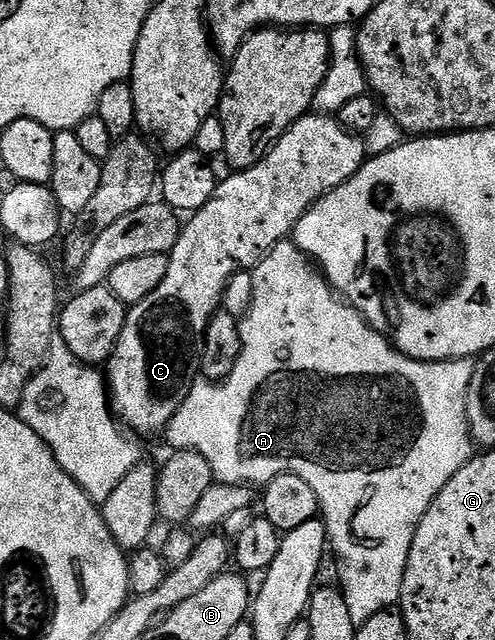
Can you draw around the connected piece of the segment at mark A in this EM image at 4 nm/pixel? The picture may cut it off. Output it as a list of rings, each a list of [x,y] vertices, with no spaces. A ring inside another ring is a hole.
[[[294,242],[278,243],[274,249],[251,271],[253,277],[253,305],[244,319],[239,320],[241,353],[233,373],[218,381],[199,381],[185,397],[181,409],[171,418],[165,429],[165,436],[172,448],[181,451],[196,451],[209,461],[211,474],[218,482],[229,485],[266,485],[278,475],[296,475],[309,484],[317,493],[321,518],[327,526],[330,550],[339,558],[339,575],[347,579],[345,594],[349,613],[356,617],[376,615],[392,610],[398,604],[403,588],[405,569],[409,561],[409,549],[413,545],[415,530],[425,517],[429,505],[445,489],[445,485],[462,467],[473,458],[473,440],[467,420],[467,394],[473,381],[475,363],[471,359],[446,359],[426,363],[402,355],[384,332],[374,331],[363,319],[360,311],[348,305],[327,282],[322,271]]]

